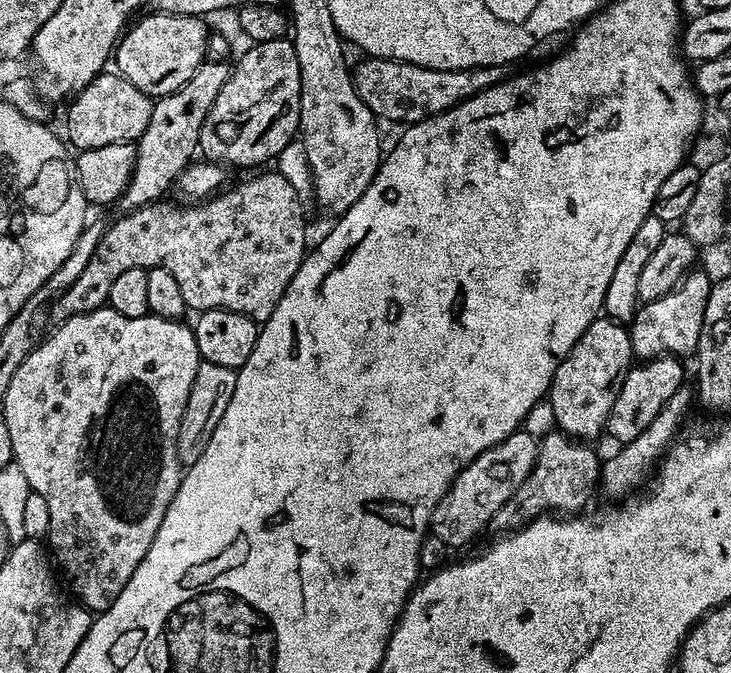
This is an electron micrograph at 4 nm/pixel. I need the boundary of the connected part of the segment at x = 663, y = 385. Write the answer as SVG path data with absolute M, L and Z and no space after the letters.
M659 356L632 367L622 382L622 390L618 390L618 398L614 398L614 407L610 410L606 429L607 435L620 440L616 442L621 445L629 444L634 438L638 438L638 434L642 434L642 430L646 430L646 426L650 426L650 422L658 418L658 410L662 410L662 406L670 402L672 395L685 387L684 368L680 364L683 363L677 357Z

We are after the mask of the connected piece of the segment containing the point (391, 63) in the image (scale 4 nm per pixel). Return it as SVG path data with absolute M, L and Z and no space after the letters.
M364 58L360 65L351 69L352 81L358 98L366 102L369 110L381 121L397 120L400 126L416 124L419 120L442 114L458 106L466 98L500 84L506 72L499 64L478 66L466 70L434 70L426 66L414 66L401 60Z

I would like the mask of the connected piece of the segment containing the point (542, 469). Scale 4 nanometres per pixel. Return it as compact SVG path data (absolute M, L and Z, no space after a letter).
M553 430L551 432L547 432L546 435L539 437L538 440L538 451L536 454L536 461L534 462L534 466L530 470L530 474L526 478L526 482L522 482L521 484L516 485L516 489L514 490L514 494L510 494L510 498L506 498L506 502L503 504L499 510L492 516L492 523L490 525L491 531L496 531L496 534L507 534L510 532L516 531L518 528L524 528L530 522L534 522L535 520L539 520L541 516L545 514L580 514L585 511L584 508L588 504L588 499L591 498L592 494L598 490L598 483L600 481L600 466L602 460L601 457L596 457L596 452L592 449L592 446L589 446L587 443L581 442L573 437L564 435L563 432L559 430Z

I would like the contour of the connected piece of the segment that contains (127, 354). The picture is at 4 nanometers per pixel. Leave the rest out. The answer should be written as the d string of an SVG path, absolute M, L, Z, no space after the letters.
M105 306L93 312L71 316L69 320L59 321L55 326L57 328L32 349L22 366L14 370L14 378L10 378L10 386L6 386L6 394L2 397L2 415L10 430L13 461L22 470L22 474L26 474L29 489L40 494L50 510L47 547L62 576L64 571L72 587L71 595L89 612L99 614L111 606L118 594L122 594L126 582L130 582L134 570L138 570L138 562L146 558L150 542L154 542L154 534L158 534L158 526L162 526L162 518L166 518L166 510L178 490L182 475L182 465L176 449L178 430L186 402L190 398L190 386L194 386L194 374L198 374L198 366L202 361L191 327L180 320L167 320L151 314L142 318L126 318Z

